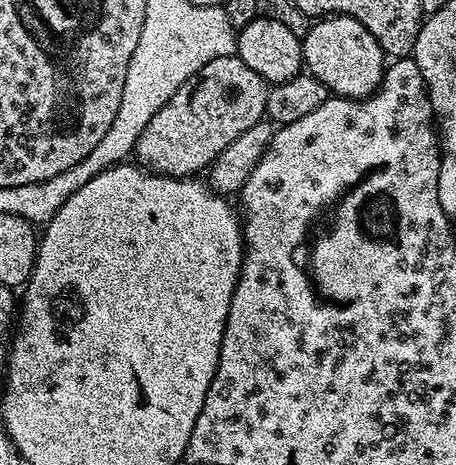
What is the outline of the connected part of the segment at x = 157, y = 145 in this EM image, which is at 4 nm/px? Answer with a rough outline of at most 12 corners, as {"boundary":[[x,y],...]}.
{"boundary":[[210,59],[146,123],[135,160],[207,170],[265,116],[269,82]]}

